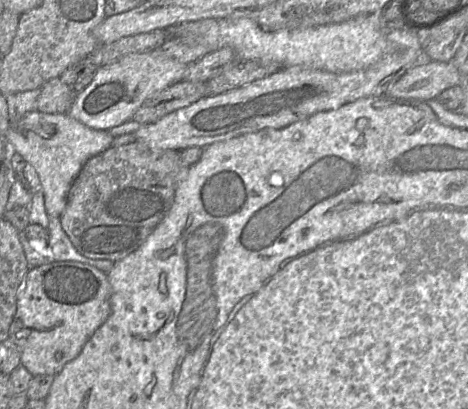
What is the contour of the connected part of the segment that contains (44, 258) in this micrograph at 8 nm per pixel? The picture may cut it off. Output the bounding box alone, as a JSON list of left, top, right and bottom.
[20,217,115,273]

